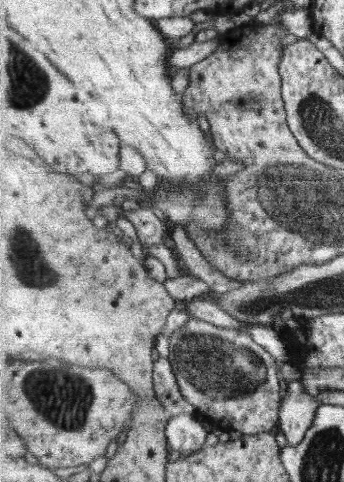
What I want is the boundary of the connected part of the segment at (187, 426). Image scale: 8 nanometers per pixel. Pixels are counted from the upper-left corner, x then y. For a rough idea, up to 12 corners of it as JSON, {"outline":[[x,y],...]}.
{"outline":[[192,414],[168,420],[171,450],[188,456],[209,432]]}

